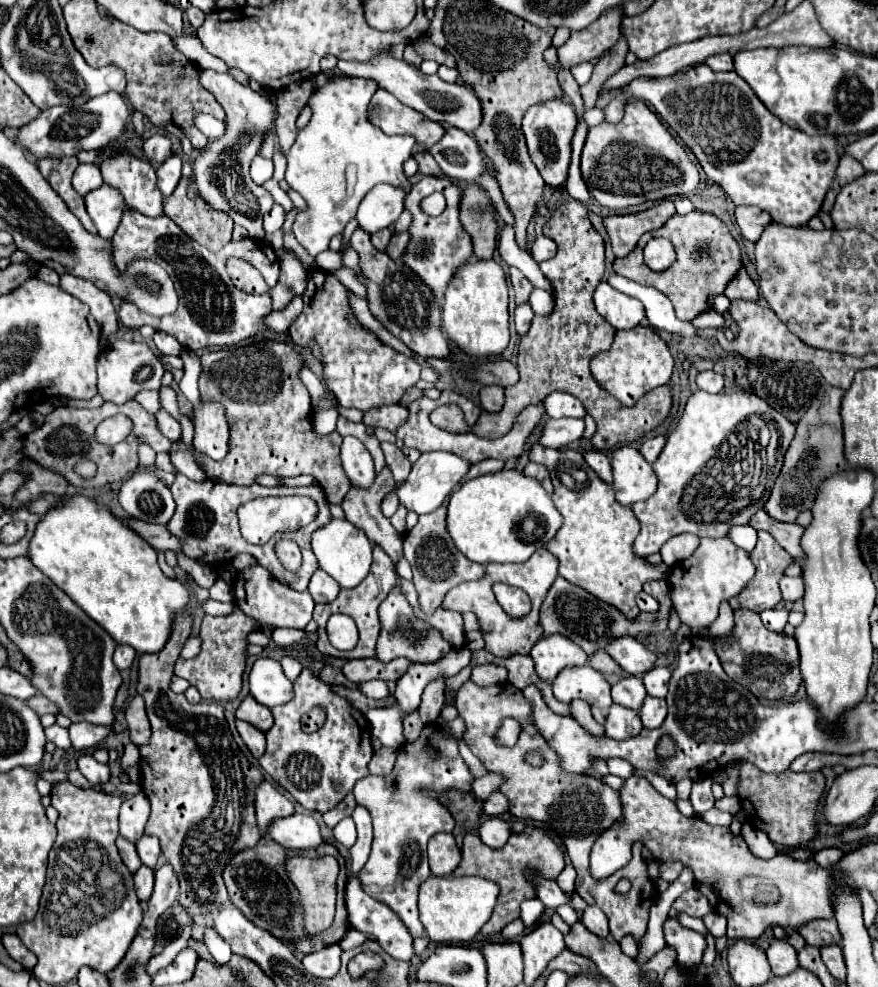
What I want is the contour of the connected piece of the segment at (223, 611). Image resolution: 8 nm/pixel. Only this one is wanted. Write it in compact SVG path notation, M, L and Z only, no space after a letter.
M205 600L203 604L201 604L201 608L203 608L203 612L207 615L211 616L227 616L233 612L233 608L235 605L233 602L213 602L213 600Z

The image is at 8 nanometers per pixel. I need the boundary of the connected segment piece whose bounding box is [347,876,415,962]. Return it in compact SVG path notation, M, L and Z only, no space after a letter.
M353 876L347 884L347 912L349 912L349 920L351 920L351 926L359 932L363 932L365 936L373 936L381 948L393 956L395 960L411 960L415 956L415 950L413 950L413 936L411 932L407 932L403 920L399 920L399 916L383 902L371 898L363 886L361 886L361 880L359 876Z

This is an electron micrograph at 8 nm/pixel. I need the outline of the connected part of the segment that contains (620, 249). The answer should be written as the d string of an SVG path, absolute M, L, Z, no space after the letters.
M663 200L661 204L627 216L607 216L605 228L609 232L609 238L613 242L613 254L617 258L627 256L639 242L639 238L645 232L657 230L675 214L675 206L671 200Z

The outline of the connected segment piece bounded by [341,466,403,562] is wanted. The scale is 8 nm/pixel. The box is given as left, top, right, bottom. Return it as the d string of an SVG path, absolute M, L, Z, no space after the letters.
M385 466L385 468L377 474L375 484L373 484L371 488L367 488L367 490L355 490L355 488L351 488L341 506L343 506L343 510L345 510L345 518L347 518L353 526L361 528L373 544L379 544L379 546L393 558L393 562L397 562L397 560L403 556L403 550L401 550L403 534L399 534L399 532L391 526L391 522L381 514L381 502L383 502L383 498L387 496L387 492L391 492L391 490L393 490L393 474L391 474L389 466Z

